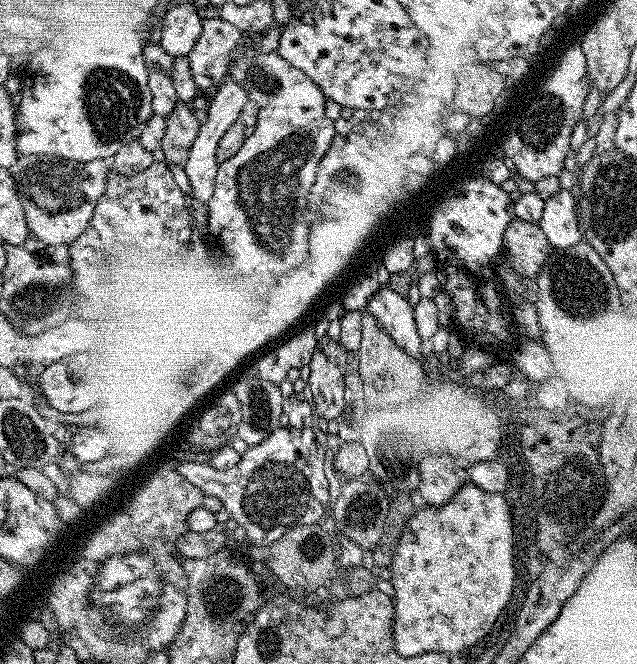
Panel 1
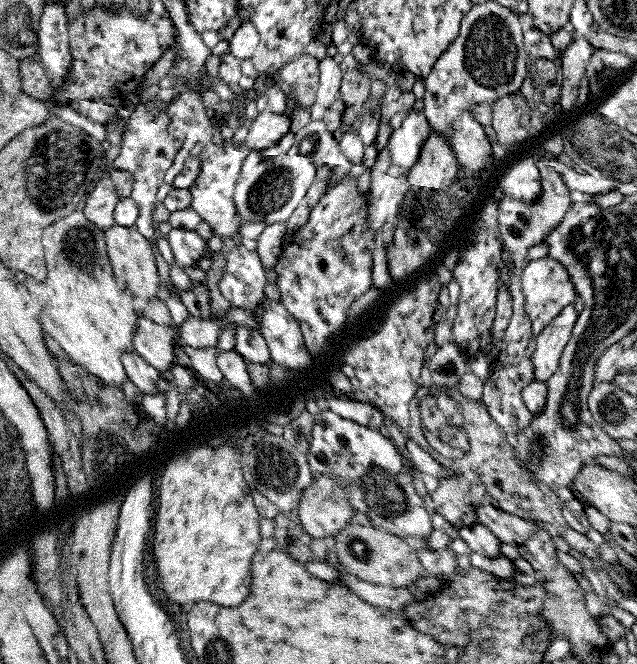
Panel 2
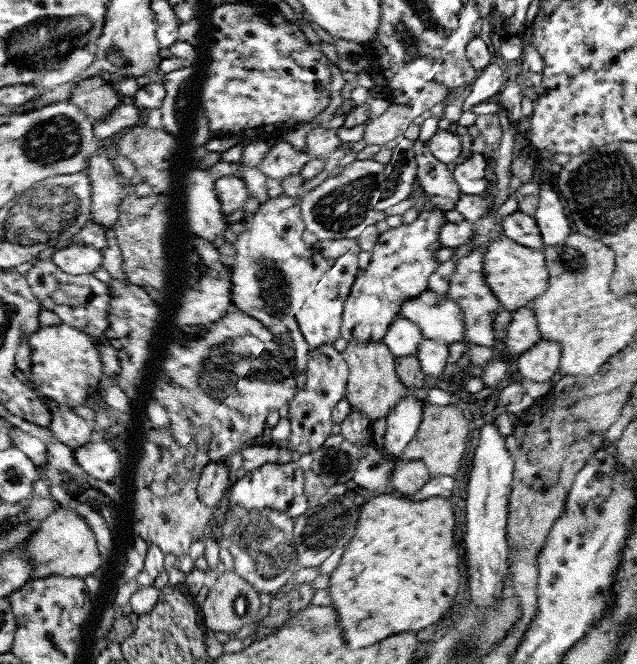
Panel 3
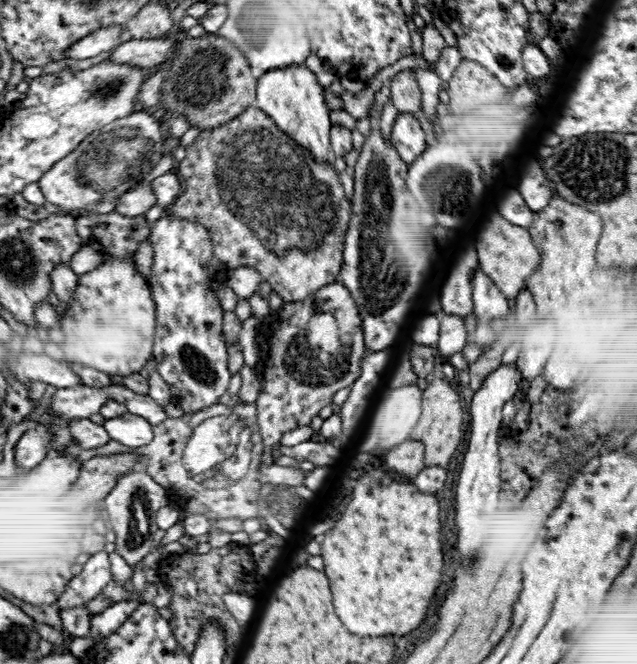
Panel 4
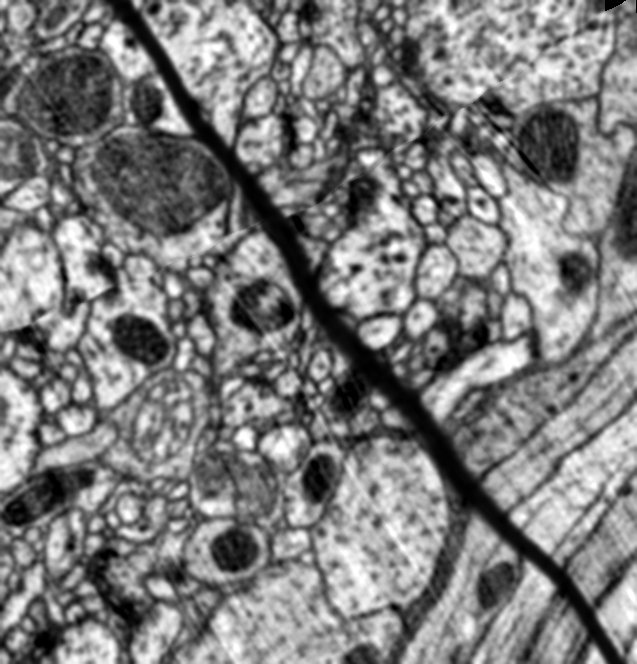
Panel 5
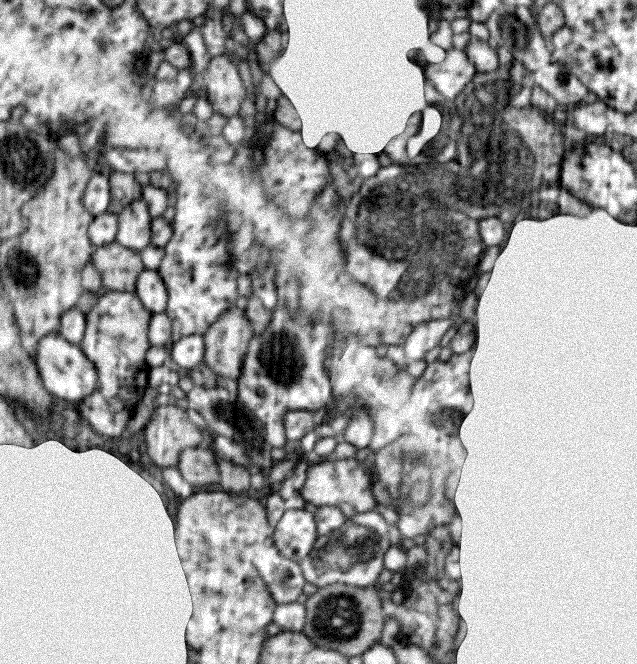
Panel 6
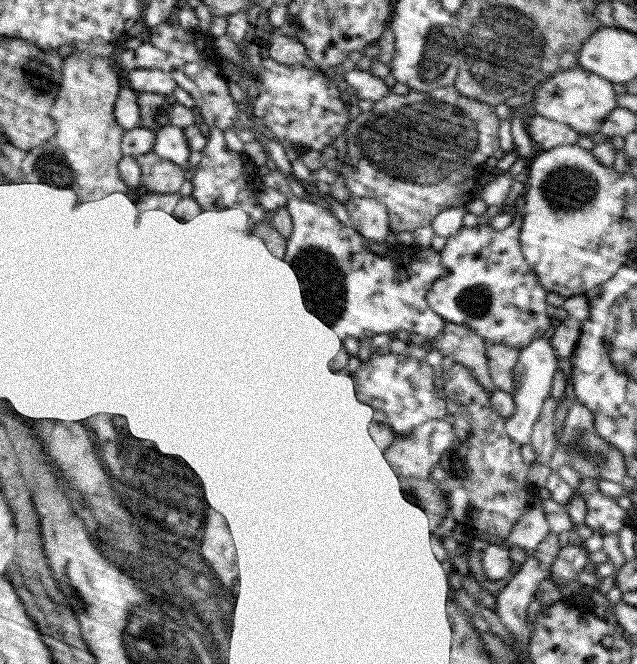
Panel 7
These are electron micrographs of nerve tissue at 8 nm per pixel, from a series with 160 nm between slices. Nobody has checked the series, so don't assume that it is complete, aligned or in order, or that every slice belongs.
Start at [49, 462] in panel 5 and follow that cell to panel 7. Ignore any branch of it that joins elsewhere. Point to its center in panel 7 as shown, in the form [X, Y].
[499, 360]

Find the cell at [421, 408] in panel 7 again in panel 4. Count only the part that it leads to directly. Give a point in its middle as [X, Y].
[319, 454]

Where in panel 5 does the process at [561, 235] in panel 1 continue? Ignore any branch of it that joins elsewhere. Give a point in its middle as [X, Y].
[489, 177]

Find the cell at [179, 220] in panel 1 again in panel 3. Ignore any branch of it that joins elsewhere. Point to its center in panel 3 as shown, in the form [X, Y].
[78, 259]

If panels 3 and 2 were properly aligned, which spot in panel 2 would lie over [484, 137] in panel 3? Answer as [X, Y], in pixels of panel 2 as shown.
[228, 137]

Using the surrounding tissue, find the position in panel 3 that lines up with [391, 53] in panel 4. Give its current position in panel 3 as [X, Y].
[309, 112]

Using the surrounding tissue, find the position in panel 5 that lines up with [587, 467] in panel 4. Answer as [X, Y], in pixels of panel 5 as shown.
[570, 444]

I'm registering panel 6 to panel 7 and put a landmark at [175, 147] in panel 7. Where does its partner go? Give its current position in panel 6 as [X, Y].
[138, 236]

